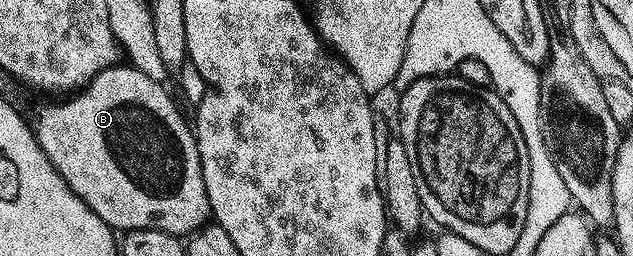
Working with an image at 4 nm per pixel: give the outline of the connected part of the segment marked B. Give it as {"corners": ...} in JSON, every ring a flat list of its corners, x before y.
{"corners":[[131,64,109,66,103,72,97,73,88,85,82,87,78,92,72,93,64,100,52,101,55,103,43,107,37,116,36,124,35,122,33,124,33,131,37,142,43,148,47,158,51,160,52,166,63,176,64,182,101,220,112,226,114,231,158,230,168,234,188,236,194,230,200,230,202,226,210,221,211,215,209,213,209,201,207,200,207,188,203,184,203,172,201,171,201,161,199,160,196,133,191,129,190,123,189,126,185,123,180,110,173,103,172,96,164,90,165,88,162,83,151,80,151,76,139,72]]}

